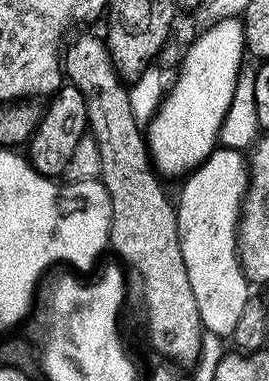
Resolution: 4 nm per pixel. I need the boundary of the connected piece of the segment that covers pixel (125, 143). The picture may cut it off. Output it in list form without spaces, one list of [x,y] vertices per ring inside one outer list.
[[[80,36],[72,45],[69,43],[62,52],[62,67],[67,83],[72,84],[82,94],[88,107],[91,135],[100,143],[102,166],[98,177],[106,194],[110,194],[110,230],[108,242],[111,251],[116,251],[140,279],[140,292],[144,295],[144,332],[148,335],[148,344],[165,361],[173,365],[195,365],[202,350],[202,338],[205,328],[198,314],[198,302],[194,302],[194,290],[190,290],[190,274],[186,274],[186,262],[182,262],[180,231],[176,221],[173,201],[164,193],[161,177],[158,175],[152,156],[148,153],[148,141],[145,129],[135,120],[131,110],[129,89],[119,72],[112,65],[108,54],[108,45],[96,36]]]

